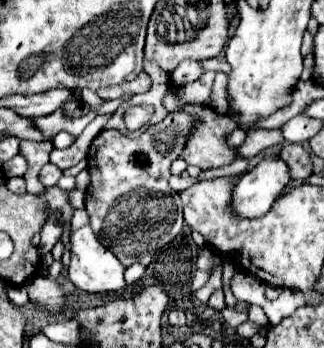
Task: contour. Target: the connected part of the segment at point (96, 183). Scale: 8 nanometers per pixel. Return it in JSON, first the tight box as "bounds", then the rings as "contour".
{"bounds":[86,112,192,266],"contour":[[[170,112],[168,118],[156,126],[142,132],[140,138],[128,138],[118,130],[100,132],[88,150],[88,172],[92,176],[90,188],[86,192],[86,212],[90,216],[90,226],[104,246],[108,246],[124,266],[134,262],[150,264],[152,256],[172,242],[184,224],[180,196],[168,186],[170,162],[176,160],[184,148],[186,136],[192,128],[192,118],[184,112]]]}

